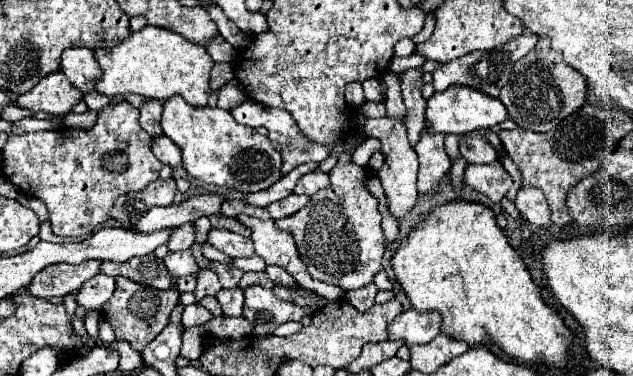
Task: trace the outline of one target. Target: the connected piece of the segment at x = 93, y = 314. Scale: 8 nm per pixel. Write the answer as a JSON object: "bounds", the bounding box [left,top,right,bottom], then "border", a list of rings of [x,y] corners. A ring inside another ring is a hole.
{"bounds":[85,310,101,338],"border":[[[91,310],[85,314],[85,328],[89,332],[89,336],[97,338],[97,324],[99,324],[99,318],[101,318],[101,312],[99,310]]]}

